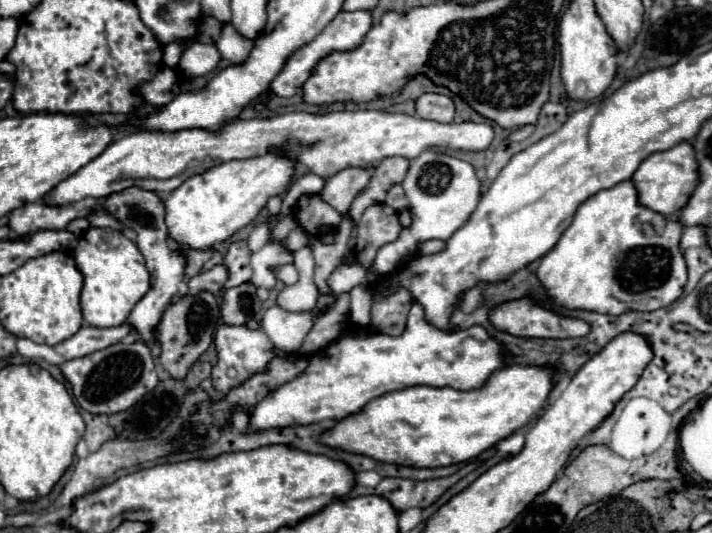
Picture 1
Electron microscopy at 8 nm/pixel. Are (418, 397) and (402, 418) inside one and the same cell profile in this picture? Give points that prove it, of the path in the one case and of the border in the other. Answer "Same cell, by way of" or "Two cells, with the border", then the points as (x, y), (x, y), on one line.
Same cell, by way of (407, 401)

